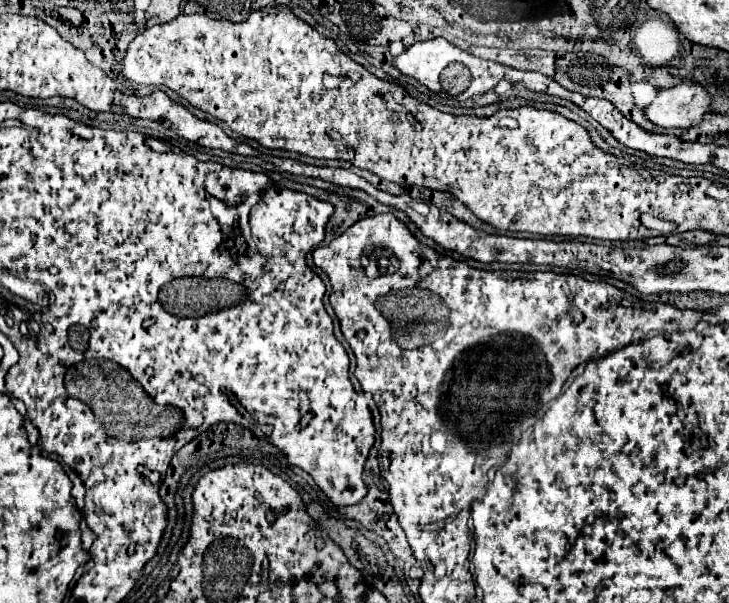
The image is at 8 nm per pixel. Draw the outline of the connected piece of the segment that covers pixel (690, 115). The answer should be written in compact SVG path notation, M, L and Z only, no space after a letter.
M677 84L669 90L659 90L655 100L645 108L645 118L663 128L689 128L695 118L705 116L709 110L709 94L697 84Z

